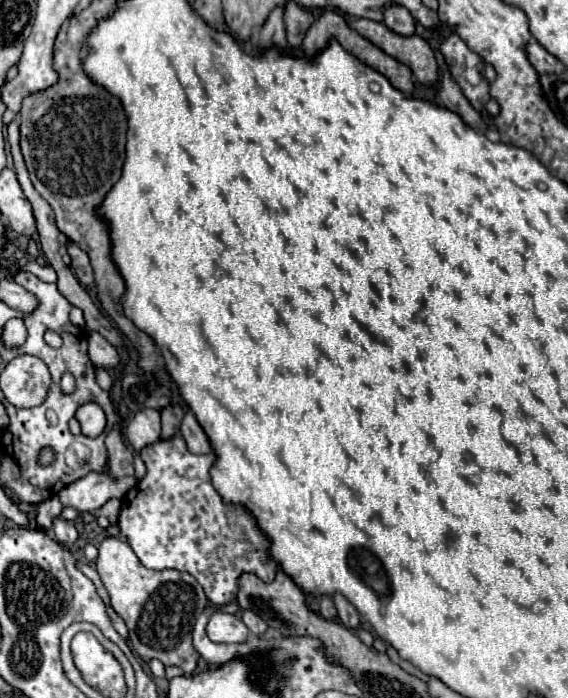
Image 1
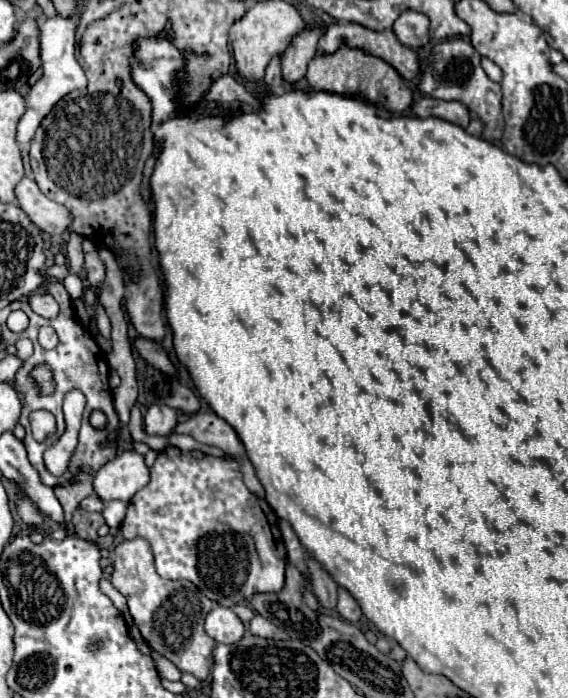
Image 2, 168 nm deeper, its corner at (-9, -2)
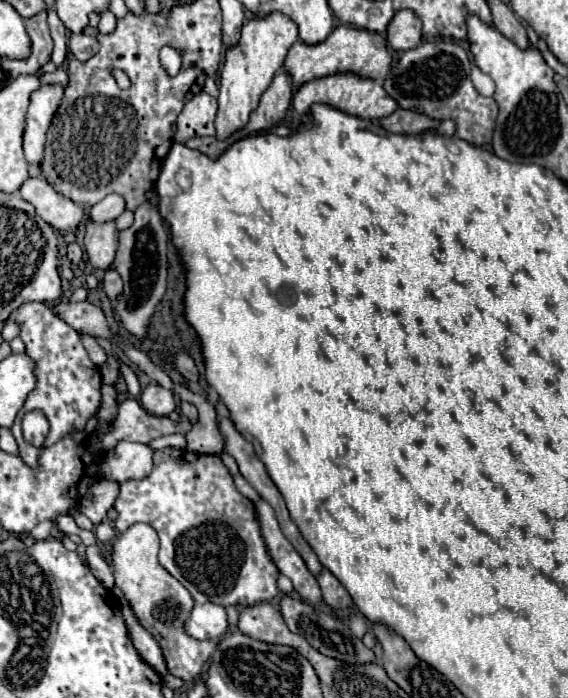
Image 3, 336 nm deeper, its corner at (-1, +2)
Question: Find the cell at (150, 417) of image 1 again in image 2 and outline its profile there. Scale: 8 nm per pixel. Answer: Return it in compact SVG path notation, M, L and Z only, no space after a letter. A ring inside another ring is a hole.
M150 405L144 417L144 427L148 435L170 435L176 427L178 411L164 405Z

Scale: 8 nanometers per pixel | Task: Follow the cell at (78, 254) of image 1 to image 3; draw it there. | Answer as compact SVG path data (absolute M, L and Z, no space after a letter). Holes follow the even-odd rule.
M114 269L106 271L106 275L102 279L102 291L110 301L114 301L114 299L118 299L122 295L122 279Z

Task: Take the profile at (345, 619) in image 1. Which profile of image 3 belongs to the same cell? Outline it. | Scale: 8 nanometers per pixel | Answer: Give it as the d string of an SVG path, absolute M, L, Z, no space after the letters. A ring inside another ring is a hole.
M322 569L320 577L318 577L318 585L322 589L322 599L332 609L348 609L352 605L352 597L328 569Z

